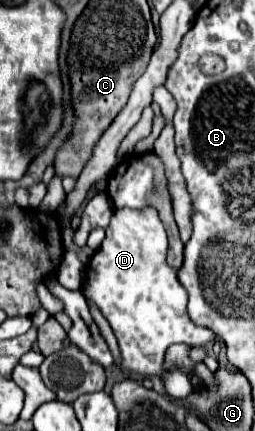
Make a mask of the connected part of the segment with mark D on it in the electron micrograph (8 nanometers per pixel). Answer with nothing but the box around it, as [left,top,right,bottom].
[81,209,215,397]

